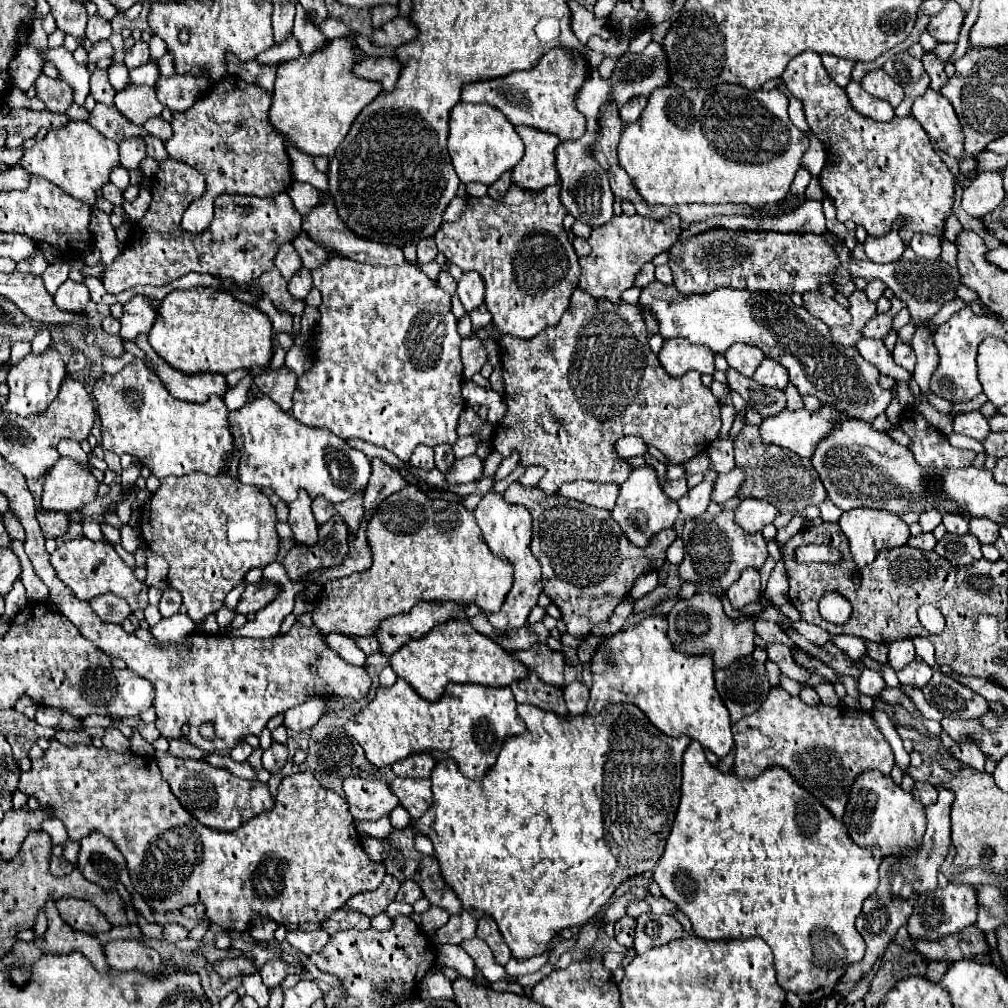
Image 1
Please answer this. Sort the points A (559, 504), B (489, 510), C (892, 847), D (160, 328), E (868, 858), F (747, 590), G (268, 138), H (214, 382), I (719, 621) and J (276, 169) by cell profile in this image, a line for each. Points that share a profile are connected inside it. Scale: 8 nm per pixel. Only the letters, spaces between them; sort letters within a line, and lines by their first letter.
A
B
C
D
E
F
G J
H
I

